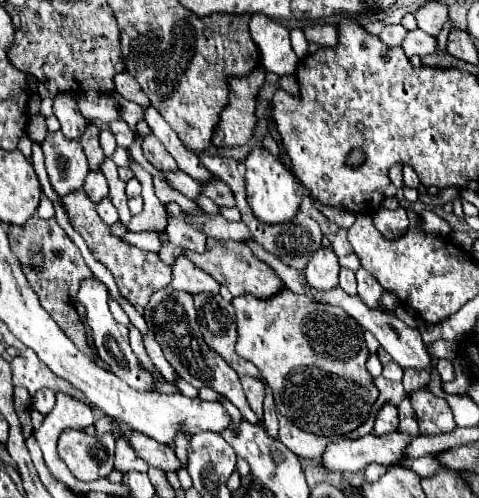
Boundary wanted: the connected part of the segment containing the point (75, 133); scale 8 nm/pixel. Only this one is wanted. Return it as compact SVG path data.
M60 93L54 99L54 115L62 125L62 133L70 139L80 139L86 129L86 119L82 117L76 97L70 93Z

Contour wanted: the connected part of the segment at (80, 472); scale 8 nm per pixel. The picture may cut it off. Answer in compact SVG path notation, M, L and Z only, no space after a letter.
M66 429L58 441L60 459L80 481L94 481L108 477L114 469L114 437L88 435L84 431Z

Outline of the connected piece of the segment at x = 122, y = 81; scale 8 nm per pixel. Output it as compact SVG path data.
M128 71L120 73L120 75L114 79L114 83L116 83L116 93L120 93L124 99L134 101L134 103L138 103L138 105L142 105L142 107L148 107L148 105L150 105L150 99L148 99L146 93L142 91L140 83L138 83Z

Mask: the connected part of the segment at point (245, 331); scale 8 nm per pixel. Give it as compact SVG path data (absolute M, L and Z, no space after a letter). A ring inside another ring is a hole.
M282 289L278 295L266 301L246 293L234 297L232 303L238 317L236 351L240 357L252 361L260 369L262 379L266 379L274 391L274 401L280 415L290 419L298 429L324 437L342 437L368 419L370 409L378 399L378 389L366 369L368 349L358 321L334 305L314 303L306 295L296 295L290 289Z

